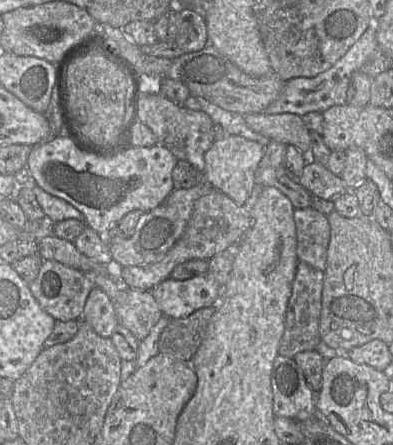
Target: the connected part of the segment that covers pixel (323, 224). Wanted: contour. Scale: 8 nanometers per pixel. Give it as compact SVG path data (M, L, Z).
M312 207L294 209L294 222L299 260L324 272L330 241L327 215Z

